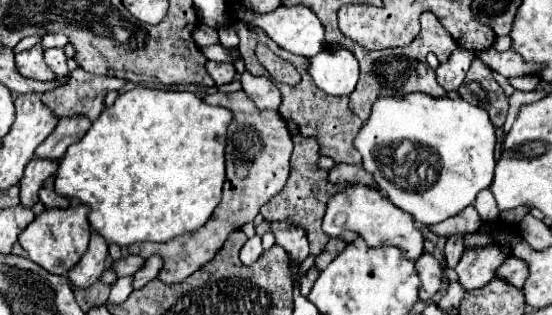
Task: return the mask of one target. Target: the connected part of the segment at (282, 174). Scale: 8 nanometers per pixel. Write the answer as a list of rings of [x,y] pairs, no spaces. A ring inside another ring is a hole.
[[[214,93],[204,97],[208,105],[220,105],[234,111],[234,121],[228,127],[228,147],[226,147],[226,183],[220,205],[214,209],[212,217],[204,227],[194,233],[184,233],[174,237],[168,243],[136,243],[130,245],[128,251],[140,257],[162,257],[164,265],[158,273],[158,279],[166,285],[176,285],[184,281],[184,277],[198,271],[202,265],[212,261],[218,249],[222,249],[224,241],[230,233],[252,221],[260,207],[272,199],[284,187],[290,173],[290,155],[292,155],[292,135],[288,131],[288,123],[280,117],[278,111],[260,111],[254,101],[244,93]]]

